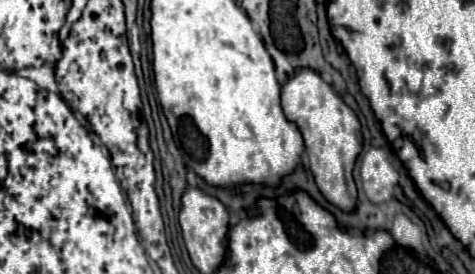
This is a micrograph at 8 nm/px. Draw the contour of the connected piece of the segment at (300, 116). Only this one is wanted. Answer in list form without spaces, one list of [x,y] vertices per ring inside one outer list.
[[[301,68],[281,86],[281,104],[285,116],[297,124],[303,142],[309,170],[321,194],[341,210],[353,210],[357,188],[353,182],[355,158],[361,152],[361,124],[357,114],[341,100],[341,96],[311,68]]]

